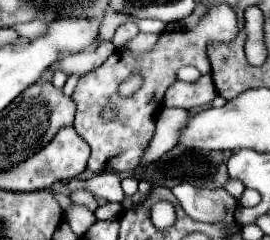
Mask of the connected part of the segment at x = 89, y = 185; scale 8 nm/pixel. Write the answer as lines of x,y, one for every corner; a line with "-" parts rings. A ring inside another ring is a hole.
99,173
87,181
71,179
69,191
89,191
101,201
117,201
121,203
125,199
125,193
121,189
121,177
117,173

